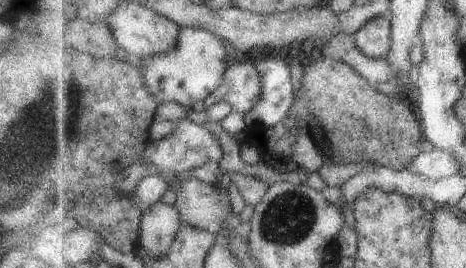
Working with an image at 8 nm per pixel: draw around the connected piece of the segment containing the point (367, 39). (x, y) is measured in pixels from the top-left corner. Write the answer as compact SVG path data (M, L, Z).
M389 16L371 20L356 34L356 44L373 58L383 58L389 54L392 45L393 24Z

